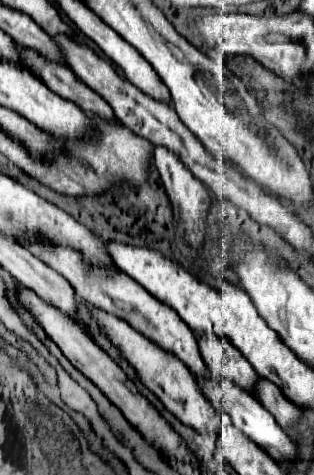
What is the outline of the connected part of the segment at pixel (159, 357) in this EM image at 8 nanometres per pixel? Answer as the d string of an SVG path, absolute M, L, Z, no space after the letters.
M92 306L92 312L98 318L98 322L104 326L106 336L120 348L122 356L136 368L142 384L146 388L150 388L162 400L162 404L182 424L186 424L186 426L190 426L194 430L200 430L200 432L204 432L208 436L218 436L222 432L222 418L220 418L220 414L214 410L214 406L210 404L210 400L202 394L198 382L192 380L194 376L190 374L190 370L180 360L176 360L176 356L160 350L154 342L148 342L148 338L140 336L124 320L120 320L120 318L116 318L112 314L106 314L106 312L102 312L102 310L98 310L94 306Z

